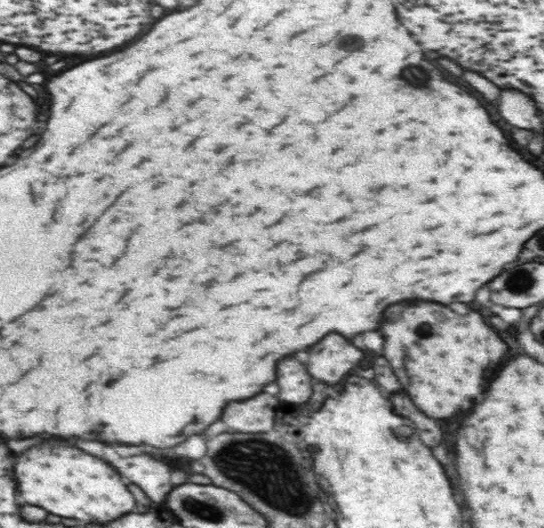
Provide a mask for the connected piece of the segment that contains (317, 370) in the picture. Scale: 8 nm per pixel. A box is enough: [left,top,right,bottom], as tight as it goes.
[307,334,363,386]

